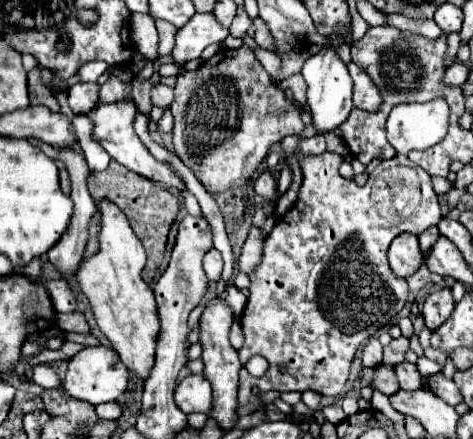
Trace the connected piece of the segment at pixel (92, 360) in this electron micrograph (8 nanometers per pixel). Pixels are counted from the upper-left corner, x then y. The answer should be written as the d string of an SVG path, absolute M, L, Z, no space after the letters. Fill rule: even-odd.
M88 346L82 352L78 352L70 362L68 362L68 372L64 378L64 390L66 394L70 394L72 398L90 402L92 406L104 404L104 402L114 402L118 400L120 394L126 392L128 388L128 370L126 366L120 362L118 354L112 348L106 346Z

